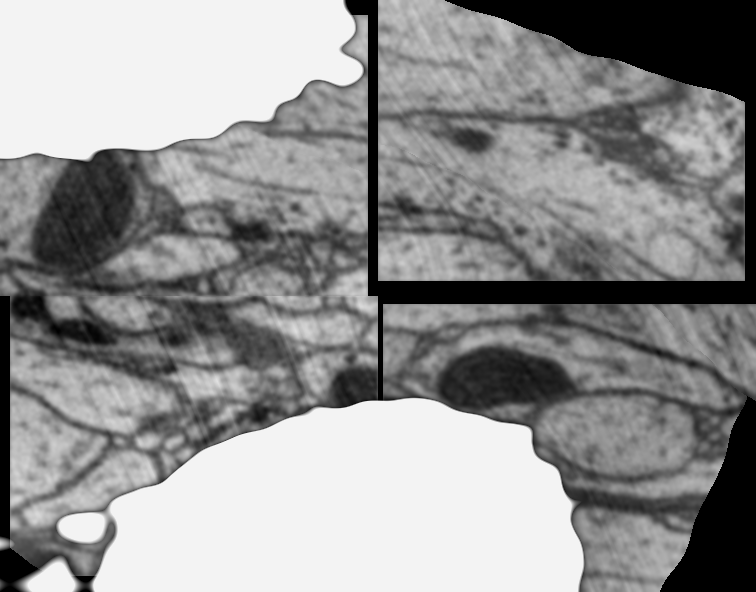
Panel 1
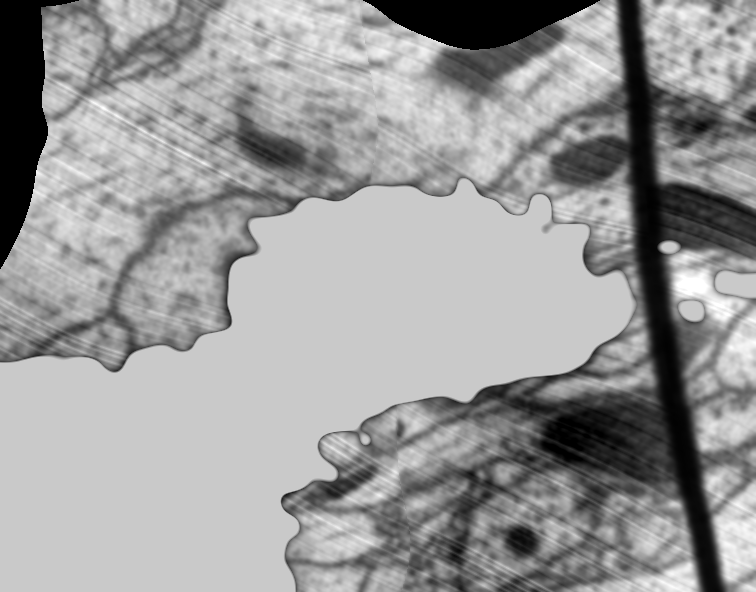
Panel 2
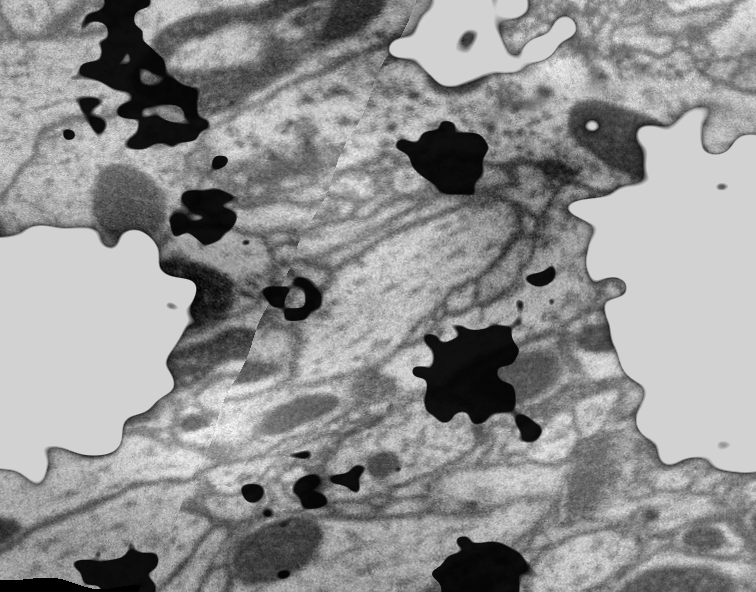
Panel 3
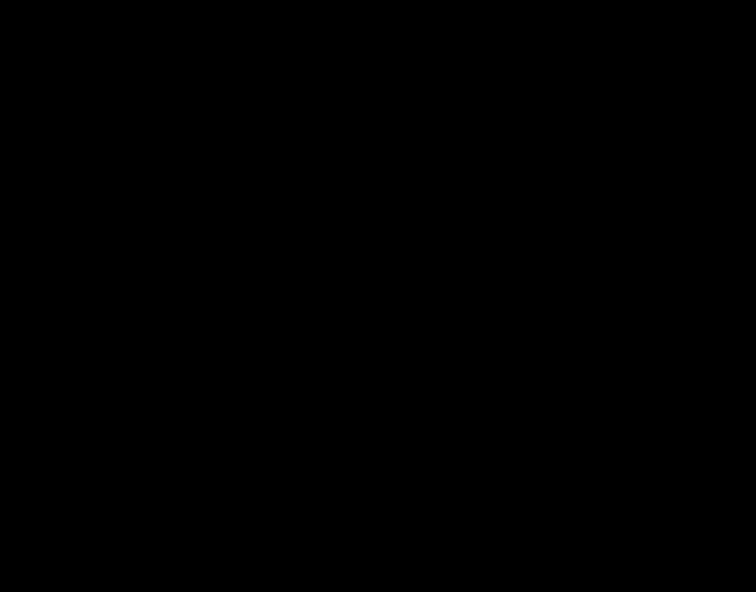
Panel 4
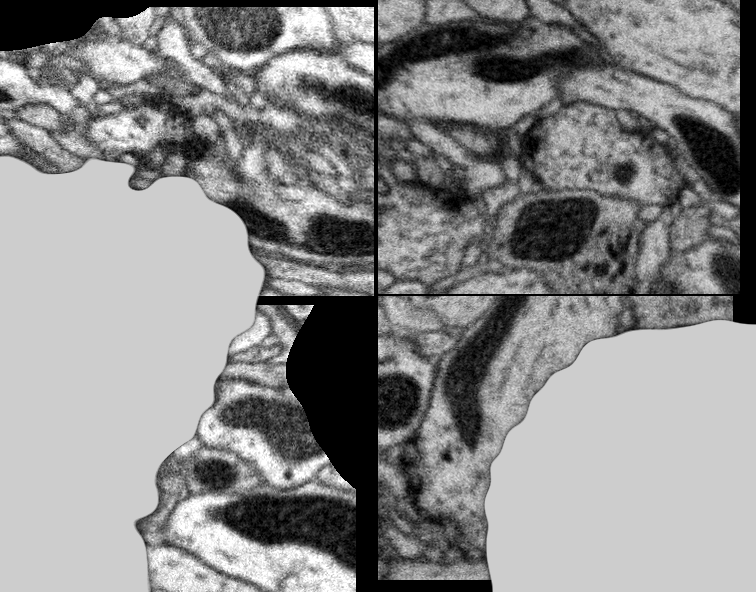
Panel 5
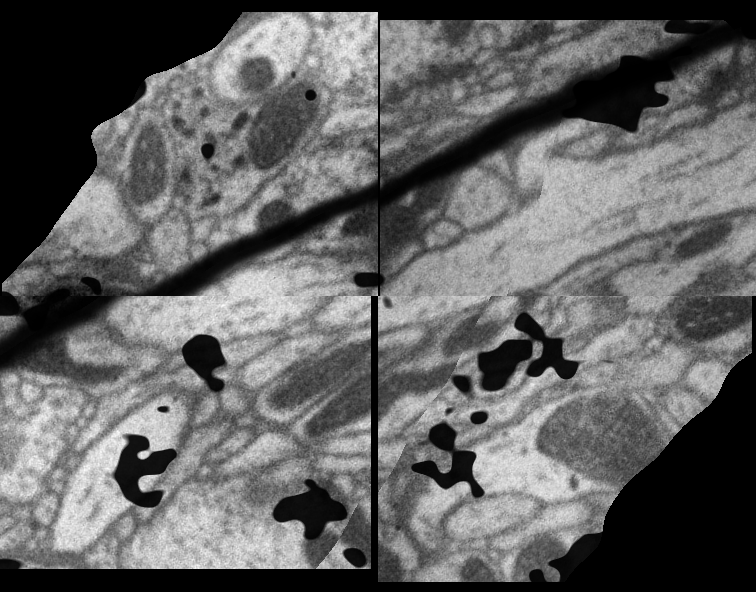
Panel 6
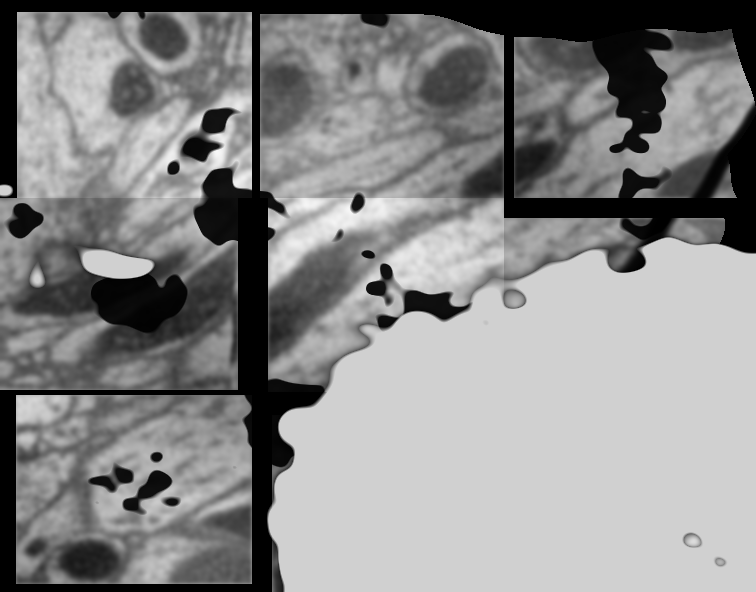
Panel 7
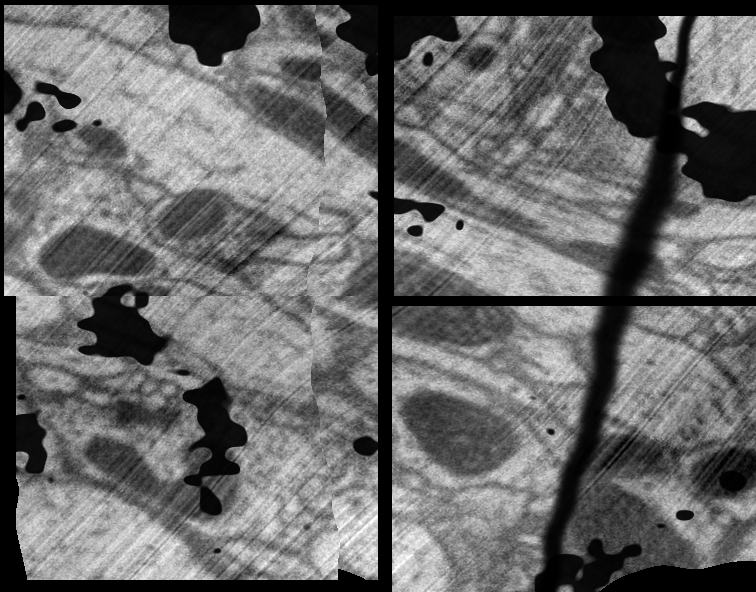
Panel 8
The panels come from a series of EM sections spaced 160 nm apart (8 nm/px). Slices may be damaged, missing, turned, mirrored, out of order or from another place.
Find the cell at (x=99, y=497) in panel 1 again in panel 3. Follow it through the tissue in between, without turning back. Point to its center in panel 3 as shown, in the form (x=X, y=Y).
(x=180, y=591)

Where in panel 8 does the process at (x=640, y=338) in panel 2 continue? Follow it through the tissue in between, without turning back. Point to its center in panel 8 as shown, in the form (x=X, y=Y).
(x=285, y=282)

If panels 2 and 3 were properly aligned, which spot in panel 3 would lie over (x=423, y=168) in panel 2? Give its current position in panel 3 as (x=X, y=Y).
(x=290, y=48)

